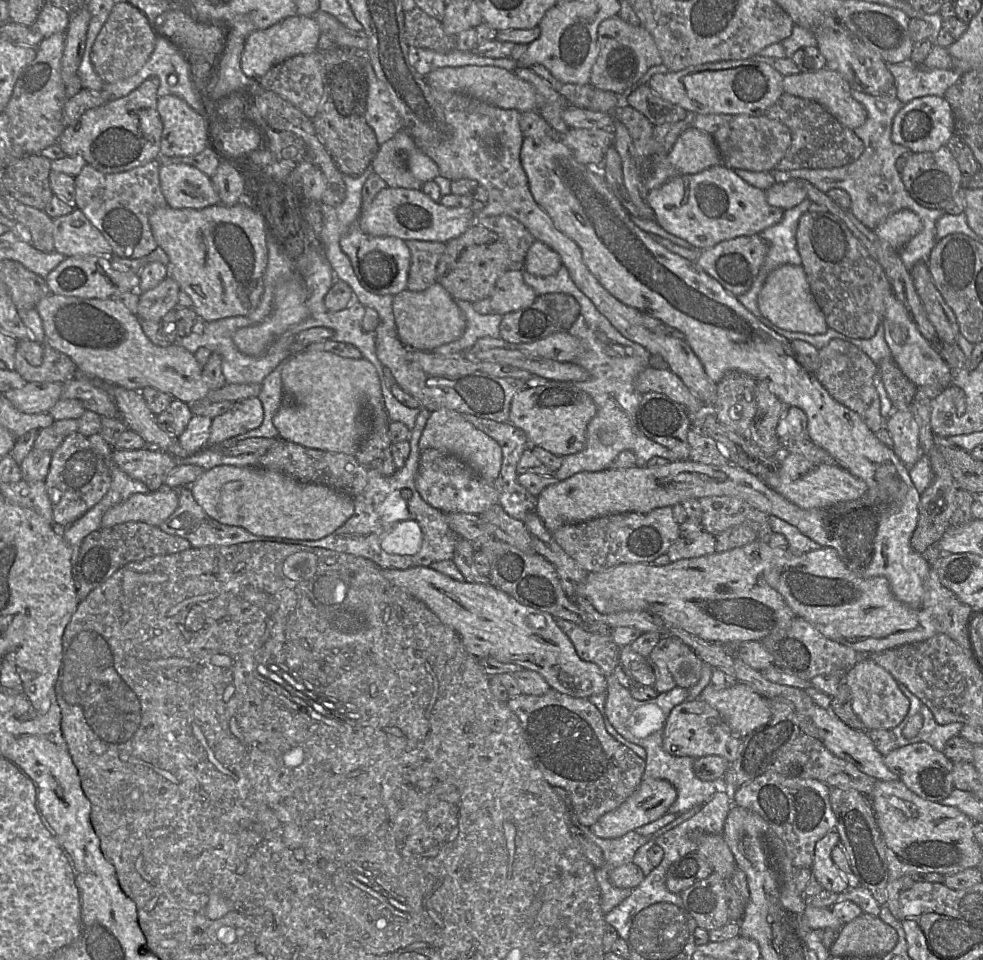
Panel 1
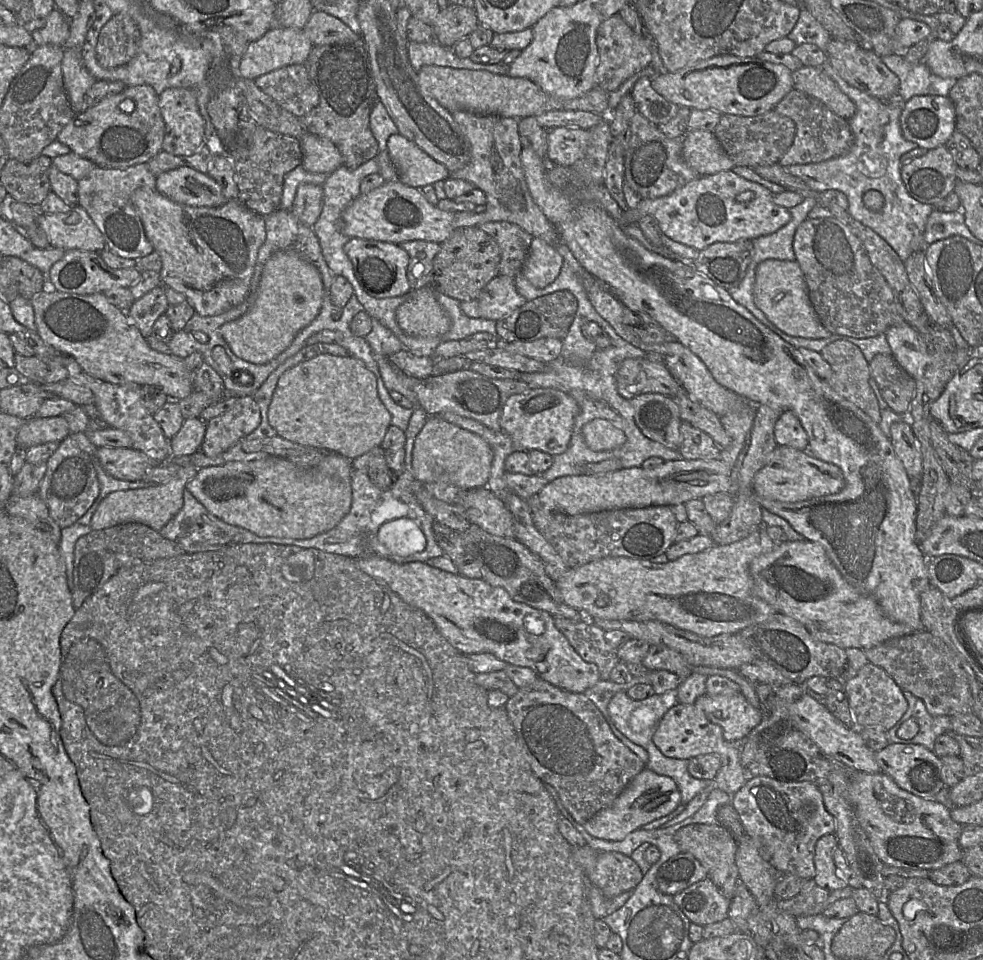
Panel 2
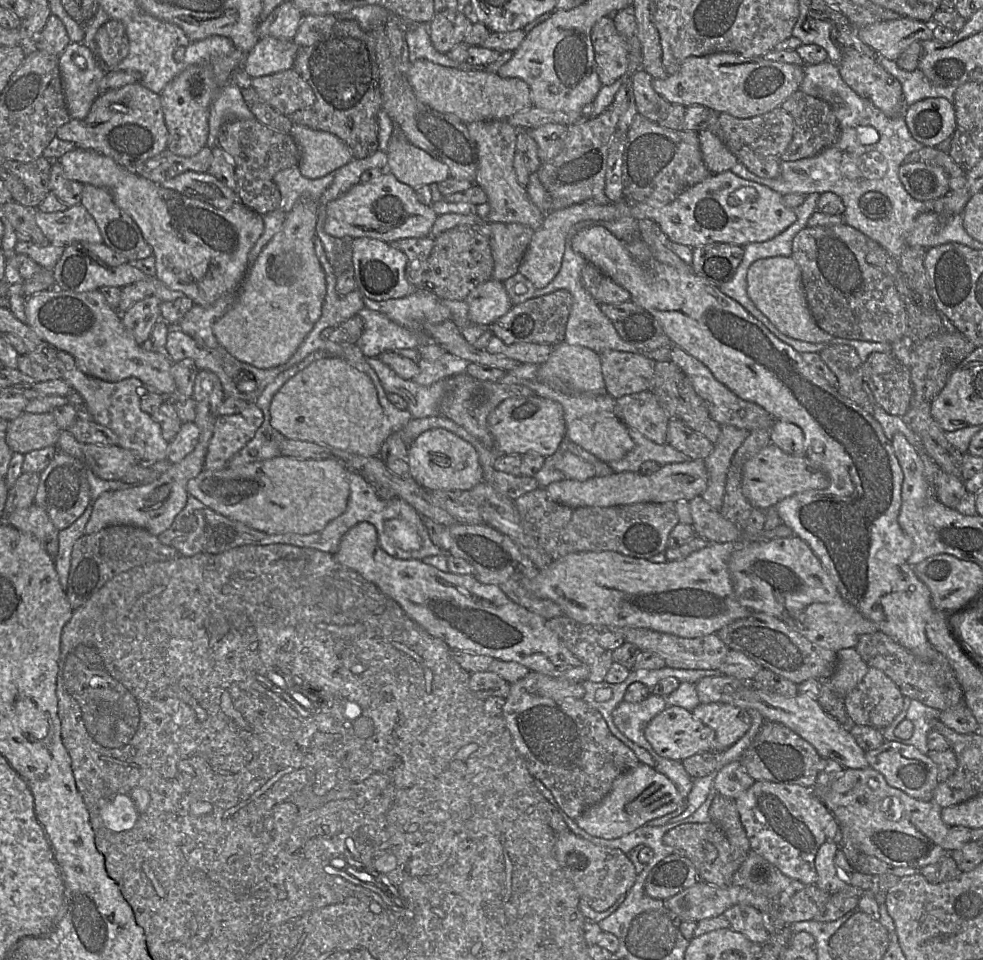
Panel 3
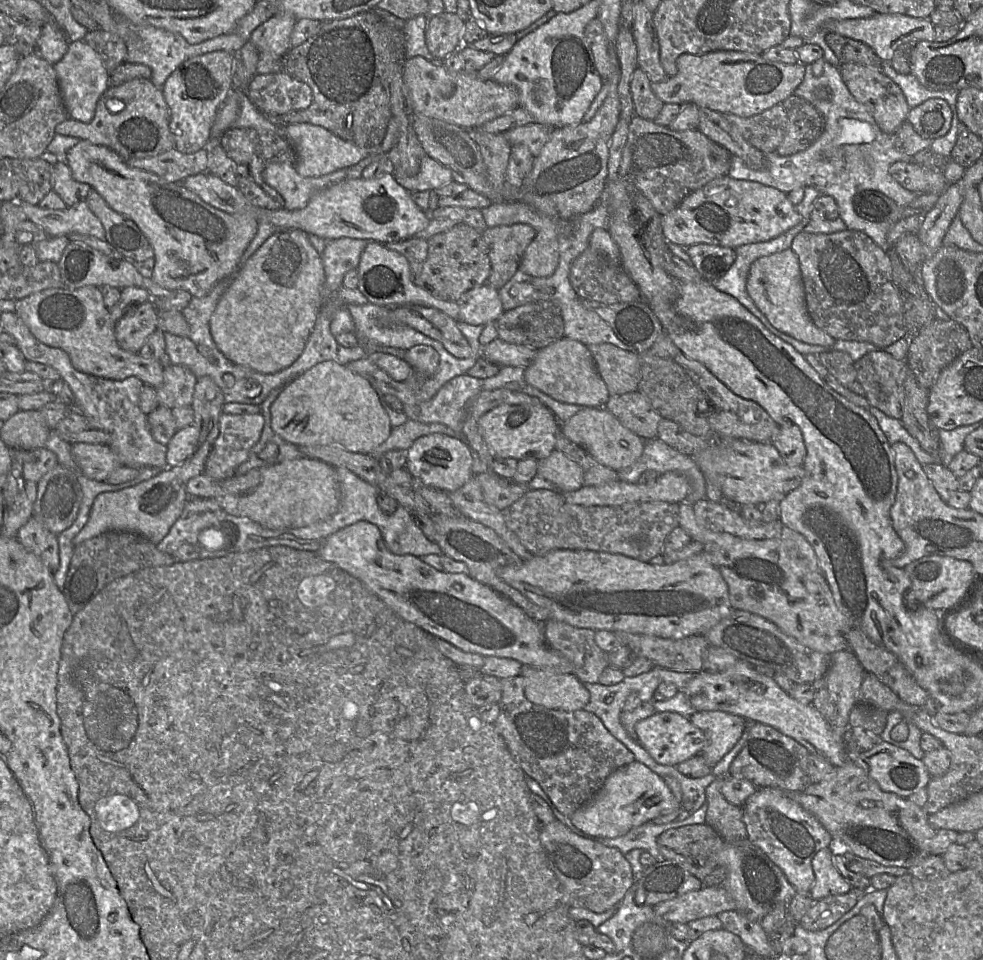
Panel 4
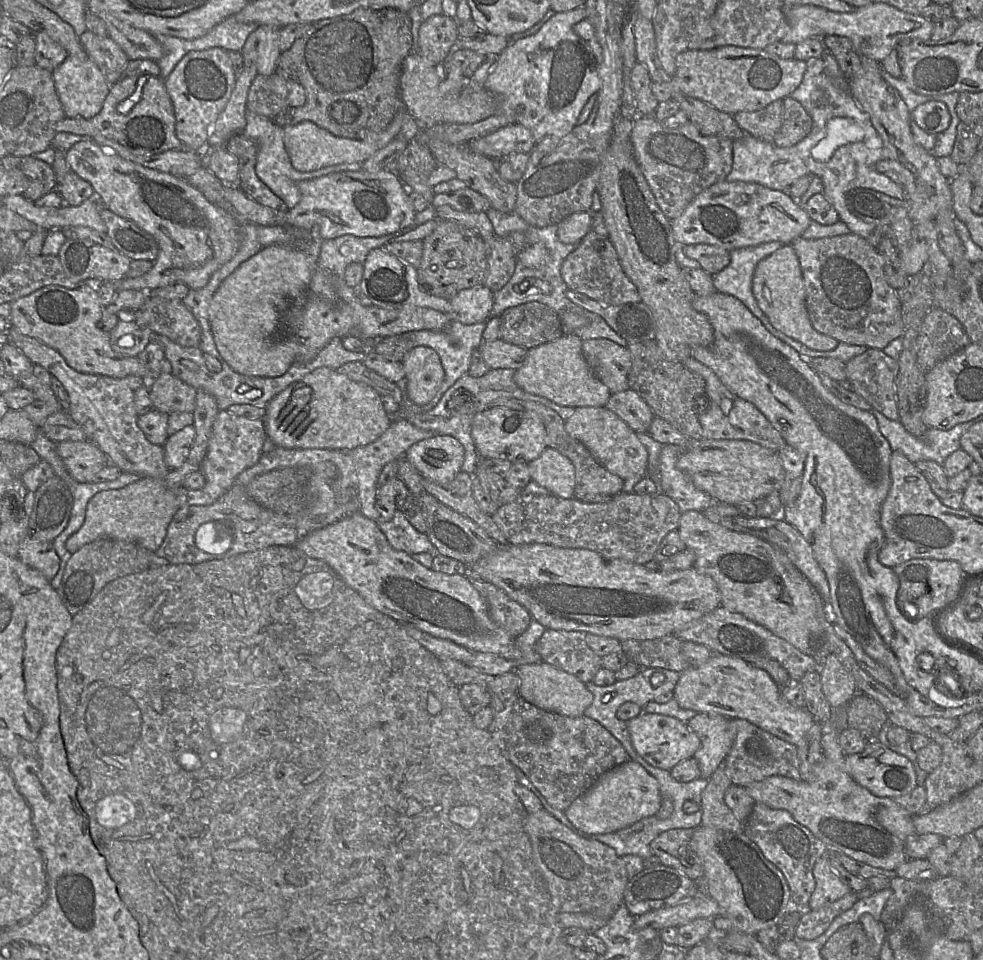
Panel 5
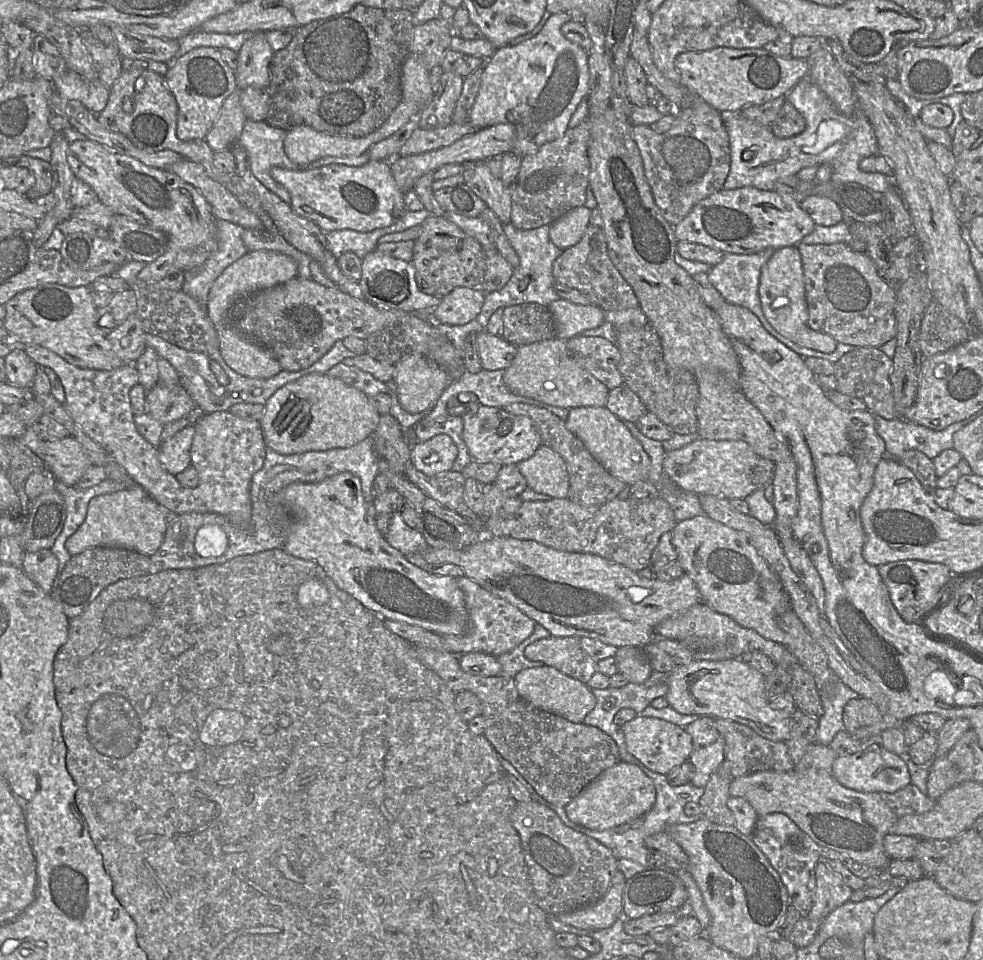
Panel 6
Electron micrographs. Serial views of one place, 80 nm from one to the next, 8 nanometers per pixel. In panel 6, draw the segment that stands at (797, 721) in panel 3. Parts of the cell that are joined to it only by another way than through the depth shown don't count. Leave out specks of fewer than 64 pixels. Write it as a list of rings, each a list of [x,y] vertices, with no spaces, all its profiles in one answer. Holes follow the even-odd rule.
[[[738,658],[692,660],[667,676],[669,706],[681,714],[724,718],[744,724],[772,741],[783,741],[791,731],[791,715],[773,710],[765,694],[765,675]]]

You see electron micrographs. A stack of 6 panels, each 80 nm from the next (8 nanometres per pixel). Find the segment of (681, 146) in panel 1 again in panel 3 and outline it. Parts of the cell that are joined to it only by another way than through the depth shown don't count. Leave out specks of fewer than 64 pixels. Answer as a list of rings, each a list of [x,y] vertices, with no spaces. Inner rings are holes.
[[[711,130],[699,131],[698,138],[703,162],[711,174],[729,171],[738,162],[736,156]]]

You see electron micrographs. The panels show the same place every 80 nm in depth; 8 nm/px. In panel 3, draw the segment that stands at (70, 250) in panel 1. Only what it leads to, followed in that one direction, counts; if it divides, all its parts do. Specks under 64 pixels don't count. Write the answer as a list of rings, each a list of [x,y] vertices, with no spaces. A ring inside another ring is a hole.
[[[81,203],[52,213],[36,209],[35,220],[50,244],[103,243],[95,219]]]

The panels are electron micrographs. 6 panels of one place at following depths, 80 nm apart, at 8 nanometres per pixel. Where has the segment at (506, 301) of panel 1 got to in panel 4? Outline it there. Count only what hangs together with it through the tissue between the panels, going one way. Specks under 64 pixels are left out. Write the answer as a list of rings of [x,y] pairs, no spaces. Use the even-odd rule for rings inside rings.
[[[489,283],[472,288],[457,300],[459,320],[470,325],[495,322],[504,312],[498,290]]]

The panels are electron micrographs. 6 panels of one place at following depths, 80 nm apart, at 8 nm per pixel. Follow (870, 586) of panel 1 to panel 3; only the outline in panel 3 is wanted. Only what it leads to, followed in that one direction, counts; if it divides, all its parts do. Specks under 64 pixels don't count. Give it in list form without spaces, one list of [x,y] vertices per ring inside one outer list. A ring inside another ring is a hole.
[[[798,536],[771,540],[746,540],[732,553],[729,572],[736,599],[742,606],[778,618],[820,647],[836,652],[845,648],[855,648],[860,636],[878,631],[876,624],[865,618],[841,597],[820,560],[809,545]]]

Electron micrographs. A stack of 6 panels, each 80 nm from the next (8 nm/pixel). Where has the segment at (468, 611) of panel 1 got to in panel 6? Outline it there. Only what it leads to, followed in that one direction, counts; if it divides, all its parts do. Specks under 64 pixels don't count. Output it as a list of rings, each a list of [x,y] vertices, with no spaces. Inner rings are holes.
[[[342,472],[320,482],[292,483],[276,495],[276,500],[293,517],[281,549],[294,557],[316,562],[340,589],[366,608],[383,619],[402,621],[439,635],[460,635],[467,631],[469,615],[464,593],[459,588],[456,577],[435,575],[422,570],[389,545],[376,526],[374,503],[365,498],[358,476]]]

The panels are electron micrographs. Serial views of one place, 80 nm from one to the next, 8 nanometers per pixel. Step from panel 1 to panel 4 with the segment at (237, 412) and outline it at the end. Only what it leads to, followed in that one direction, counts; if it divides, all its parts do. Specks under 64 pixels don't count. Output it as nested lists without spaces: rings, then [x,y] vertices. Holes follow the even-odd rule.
[[[226,414],[219,417],[219,435],[206,459],[204,473],[221,481],[235,475],[239,465],[248,459],[250,449],[258,442],[264,426],[263,414]]]

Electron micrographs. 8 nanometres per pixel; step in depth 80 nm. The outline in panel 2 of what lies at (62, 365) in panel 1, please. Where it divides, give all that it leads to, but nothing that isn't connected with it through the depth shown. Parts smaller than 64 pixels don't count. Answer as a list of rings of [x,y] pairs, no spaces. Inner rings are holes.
[[[15,353],[15,368],[31,382],[37,384],[56,383],[69,378],[68,370],[59,363],[46,363],[33,357]]]

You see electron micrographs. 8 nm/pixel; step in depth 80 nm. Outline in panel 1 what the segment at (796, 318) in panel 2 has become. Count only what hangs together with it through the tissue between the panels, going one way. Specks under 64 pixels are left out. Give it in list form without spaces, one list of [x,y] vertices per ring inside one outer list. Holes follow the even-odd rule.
[[[784,264],[773,270],[759,292],[757,304],[763,317],[780,329],[809,335],[825,334],[829,329],[801,265]]]

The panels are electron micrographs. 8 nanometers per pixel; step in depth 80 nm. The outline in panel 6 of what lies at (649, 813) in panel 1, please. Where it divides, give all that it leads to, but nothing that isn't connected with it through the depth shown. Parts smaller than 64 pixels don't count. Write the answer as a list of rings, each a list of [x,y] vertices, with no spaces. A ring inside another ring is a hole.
[[[619,761],[604,770],[565,807],[568,818],[591,830],[602,831],[627,823],[648,812],[656,801],[656,789],[638,766]]]

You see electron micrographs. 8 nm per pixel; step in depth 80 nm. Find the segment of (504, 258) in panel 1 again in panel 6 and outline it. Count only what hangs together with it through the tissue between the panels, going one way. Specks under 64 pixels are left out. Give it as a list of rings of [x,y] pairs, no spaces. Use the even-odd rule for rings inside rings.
[[[431,214],[421,223],[421,233],[414,241],[411,263],[415,268],[418,288],[426,294],[442,298],[456,287],[480,288],[486,270],[486,252],[475,238],[465,233],[455,223],[443,215]]]

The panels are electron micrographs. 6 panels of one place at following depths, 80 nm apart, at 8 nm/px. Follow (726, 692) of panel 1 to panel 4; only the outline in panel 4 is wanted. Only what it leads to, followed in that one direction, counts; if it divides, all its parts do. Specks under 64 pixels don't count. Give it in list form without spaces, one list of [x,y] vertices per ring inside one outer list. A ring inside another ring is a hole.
[[[696,711],[689,717],[693,725],[700,728],[706,735],[707,743],[701,755],[705,762],[713,768],[737,743],[746,727],[746,720],[738,715],[724,711]]]

